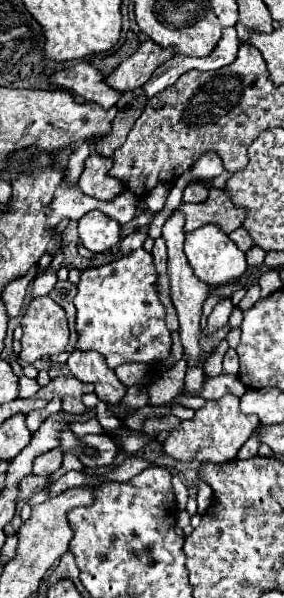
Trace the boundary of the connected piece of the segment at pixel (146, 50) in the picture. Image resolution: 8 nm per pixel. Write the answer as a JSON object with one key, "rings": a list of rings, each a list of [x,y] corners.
{"rings":[[[145,41],[137,49],[137,53],[125,59],[105,81],[121,93],[143,87],[145,81],[149,81],[151,73],[165,61],[169,61],[173,55],[175,55],[173,49],[159,47],[155,41]]]}

